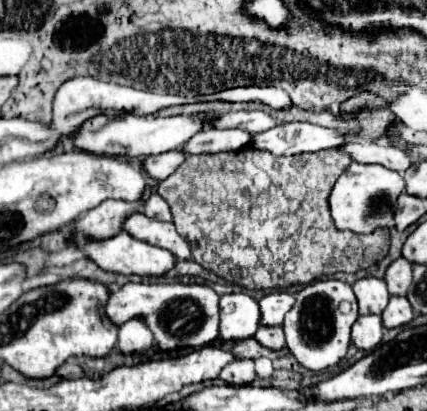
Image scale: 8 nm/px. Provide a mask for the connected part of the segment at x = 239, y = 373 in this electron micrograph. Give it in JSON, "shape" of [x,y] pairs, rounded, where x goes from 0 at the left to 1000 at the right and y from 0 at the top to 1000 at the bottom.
{"shape":[[[550,876],[541,886],[532,886],[513,920],[527,929],[527,934],[541,934],[541,939],[574,939],[574,934],[588,934],[597,925],[597,895],[593,895],[593,876]]]}

